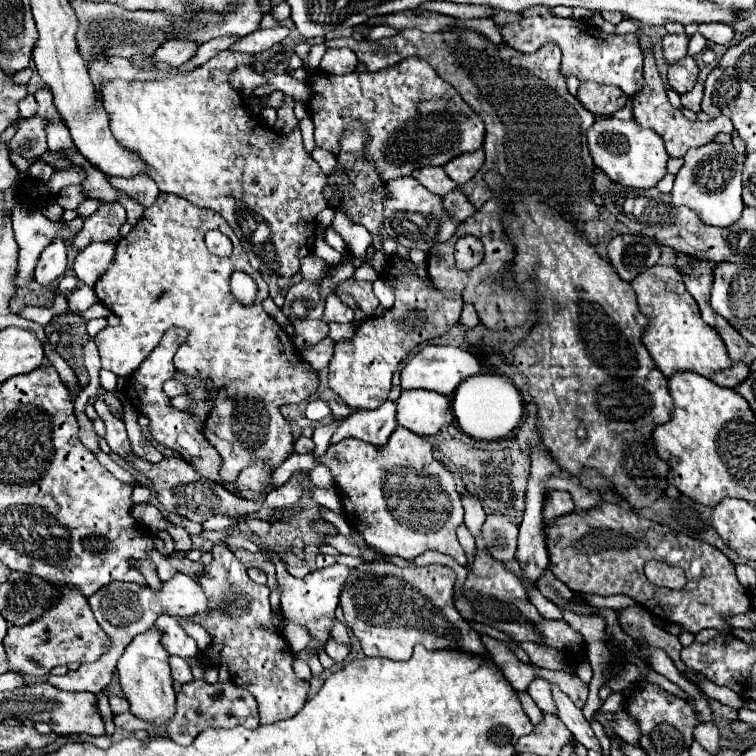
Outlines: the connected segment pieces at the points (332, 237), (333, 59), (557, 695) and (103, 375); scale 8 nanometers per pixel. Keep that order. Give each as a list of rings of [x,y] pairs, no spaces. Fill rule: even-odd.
[[[326,228],[326,234],[324,234],[324,236],[326,236],[326,242],[328,242],[332,248],[336,248],[336,250],[338,250],[338,252],[342,252],[342,254],[346,252],[346,250],[344,250],[344,248],[346,248],[346,244],[344,244],[344,240],[336,234],[336,230],[334,230],[334,228]]]
[[[330,48],[320,62],[320,70],[328,74],[350,74],[356,66],[358,58],[350,48]]]
[[[552,686],[552,694],[554,694],[554,702],[558,706],[558,718],[566,724],[566,728],[572,732],[574,740],[578,744],[582,744],[584,748],[588,750],[596,750],[602,754],[602,748],[600,748],[600,742],[598,738],[594,736],[594,730],[590,726],[590,722],[584,718],[582,710],[576,708],[572,704],[572,700],[568,696],[564,696],[564,692],[558,688],[558,686]]]
[[[101,369],[99,379],[101,386],[106,391],[113,391],[117,388],[117,376],[114,373]]]

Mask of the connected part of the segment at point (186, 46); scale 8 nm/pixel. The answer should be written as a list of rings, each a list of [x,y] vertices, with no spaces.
[[[170,38],[156,50],[154,60],[164,62],[168,66],[180,66],[194,56],[196,48],[198,48],[198,44],[194,44],[194,42],[184,42],[184,40]]]

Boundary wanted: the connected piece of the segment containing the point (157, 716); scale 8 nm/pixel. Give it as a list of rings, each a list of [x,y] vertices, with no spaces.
[[[152,628],[136,636],[118,660],[118,678],[122,684],[122,692],[130,702],[130,712],[136,718],[154,724],[154,736],[168,736],[166,724],[168,720],[172,720],[172,714],[176,714],[176,692],[172,688],[168,658],[168,652],[160,644],[160,630]]]

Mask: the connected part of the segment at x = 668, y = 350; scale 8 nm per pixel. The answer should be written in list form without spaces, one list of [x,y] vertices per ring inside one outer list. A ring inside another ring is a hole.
[[[652,266],[632,280],[632,288],[638,296],[640,312],[650,320],[642,342],[666,378],[676,372],[696,372],[708,378],[712,372],[732,366],[720,334],[702,320],[698,304],[686,292],[682,276],[676,268]]]

